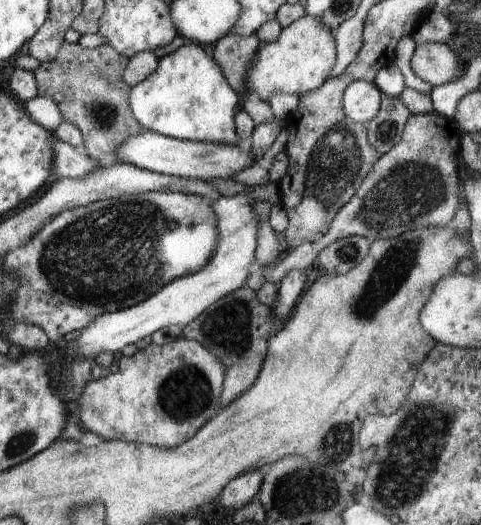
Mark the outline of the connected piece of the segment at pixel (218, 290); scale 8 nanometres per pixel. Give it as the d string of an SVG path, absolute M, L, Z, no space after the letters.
M245 186L245 190L232 197L218 198L210 202L213 214L217 216L218 239L213 258L209 264L195 274L177 278L163 286L157 294L143 302L117 312L97 316L89 326L68 338L61 351L67 364L75 362L75 356L85 356L93 360L103 352L119 352L129 344L135 344L157 330L169 325L187 326L203 314L213 302L243 287L247 276L256 268L255 249L257 248L257 214L253 214L255 186Z

